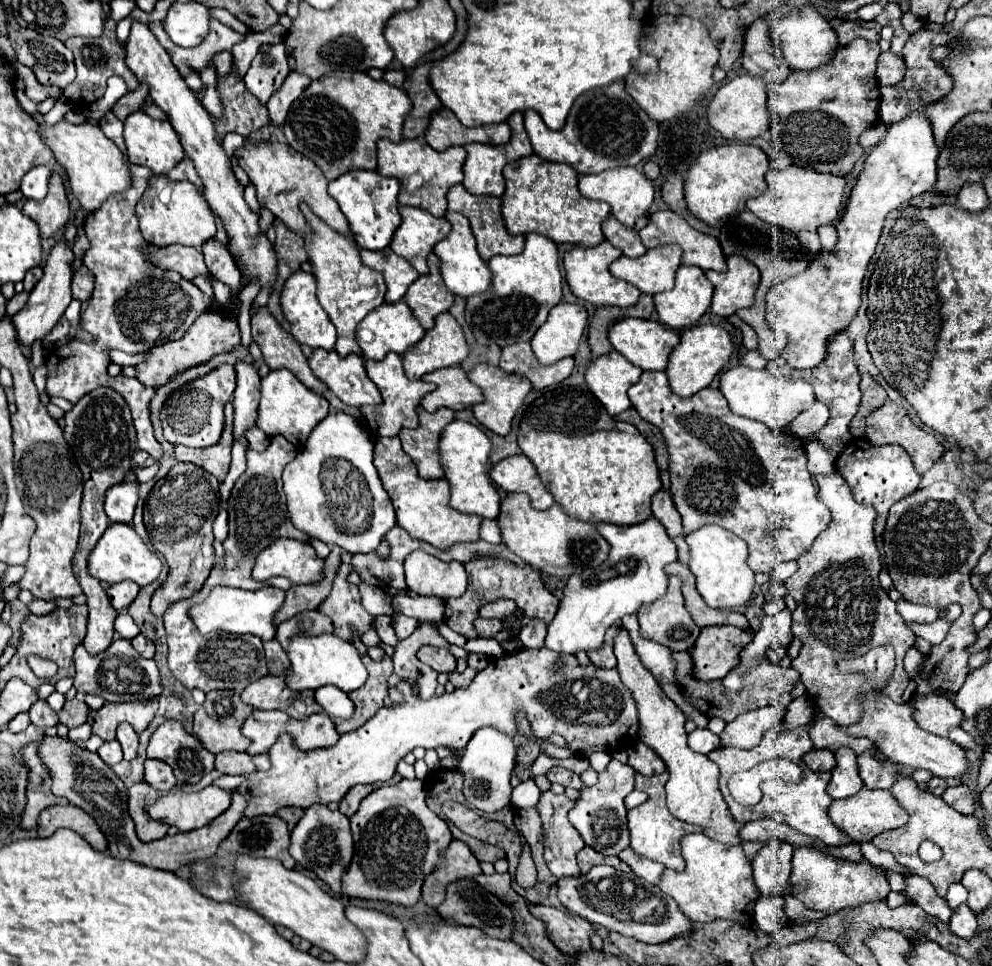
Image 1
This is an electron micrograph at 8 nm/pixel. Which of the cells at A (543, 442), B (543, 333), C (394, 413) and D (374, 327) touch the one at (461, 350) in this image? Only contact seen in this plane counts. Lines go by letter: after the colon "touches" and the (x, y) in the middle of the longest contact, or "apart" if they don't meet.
A: apart
B: apart
C: touches (404, 371)
D: touches (415, 343)

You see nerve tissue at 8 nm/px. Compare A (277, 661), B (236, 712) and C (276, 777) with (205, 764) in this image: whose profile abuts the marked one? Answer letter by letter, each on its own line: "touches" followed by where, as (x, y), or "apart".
A: apart
B: touches (201, 744)
C: apart

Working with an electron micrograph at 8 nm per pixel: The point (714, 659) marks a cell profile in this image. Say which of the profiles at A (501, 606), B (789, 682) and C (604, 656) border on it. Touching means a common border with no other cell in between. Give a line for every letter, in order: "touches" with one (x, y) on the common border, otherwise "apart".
A: apart
B: touches (695, 675)
C: apart

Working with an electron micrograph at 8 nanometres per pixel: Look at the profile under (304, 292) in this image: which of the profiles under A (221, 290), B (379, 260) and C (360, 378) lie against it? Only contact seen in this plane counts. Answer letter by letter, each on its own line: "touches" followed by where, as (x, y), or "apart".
A: apart
B: apart
C: touches (323, 349)

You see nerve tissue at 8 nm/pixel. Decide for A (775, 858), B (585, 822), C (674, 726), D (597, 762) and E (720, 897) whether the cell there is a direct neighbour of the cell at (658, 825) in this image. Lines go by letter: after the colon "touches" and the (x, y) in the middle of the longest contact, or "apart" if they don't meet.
A: apart
B: touches (628, 828)
C: touches (668, 808)
D: apart
E: touches (681, 854)

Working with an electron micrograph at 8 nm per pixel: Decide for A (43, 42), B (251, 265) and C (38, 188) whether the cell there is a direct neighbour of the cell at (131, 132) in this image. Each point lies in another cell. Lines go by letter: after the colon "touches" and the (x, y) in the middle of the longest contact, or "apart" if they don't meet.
A: apart
B: touches (178, 137)
C: apart

